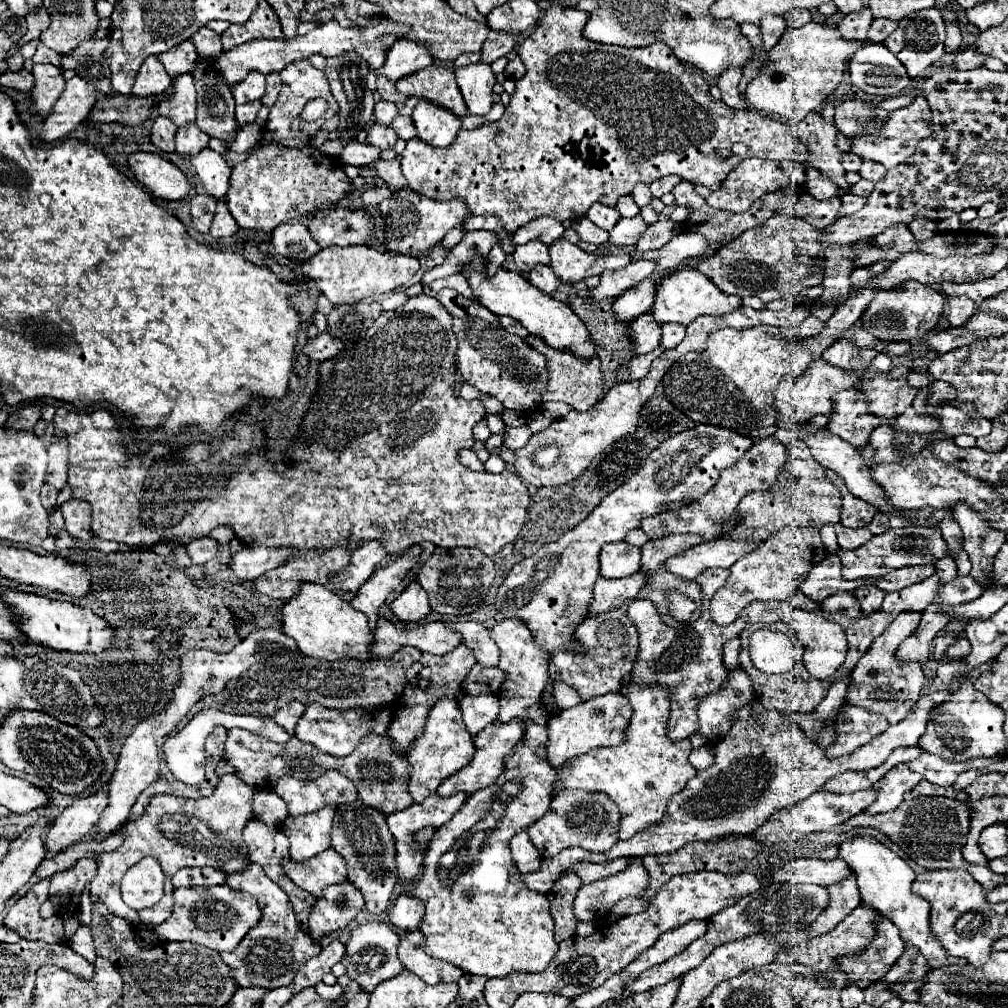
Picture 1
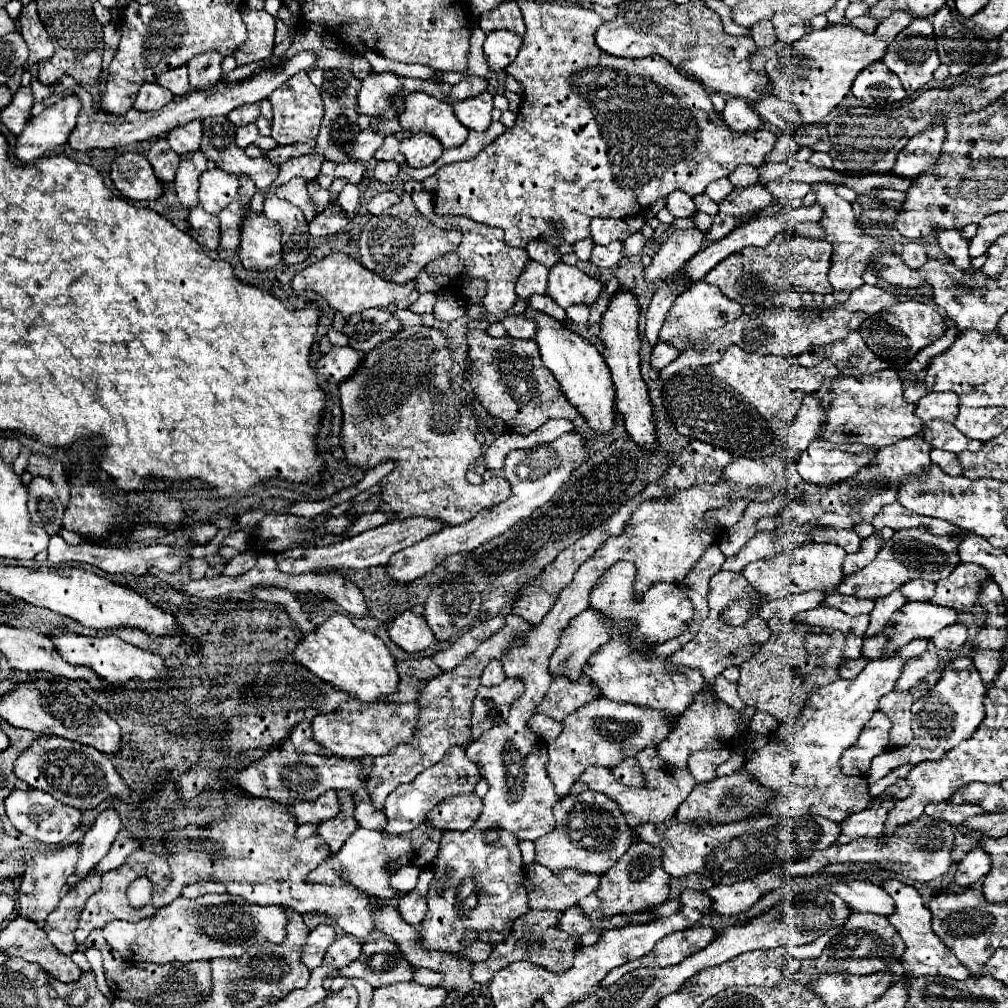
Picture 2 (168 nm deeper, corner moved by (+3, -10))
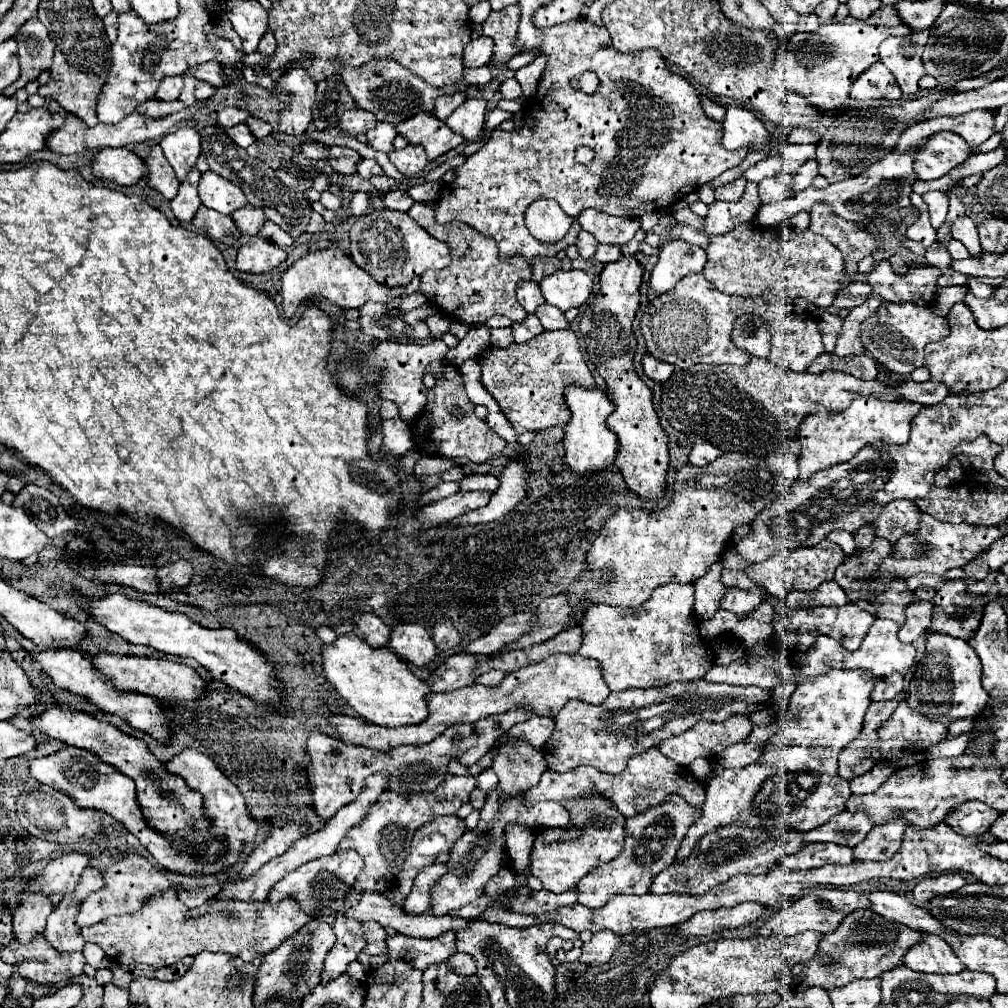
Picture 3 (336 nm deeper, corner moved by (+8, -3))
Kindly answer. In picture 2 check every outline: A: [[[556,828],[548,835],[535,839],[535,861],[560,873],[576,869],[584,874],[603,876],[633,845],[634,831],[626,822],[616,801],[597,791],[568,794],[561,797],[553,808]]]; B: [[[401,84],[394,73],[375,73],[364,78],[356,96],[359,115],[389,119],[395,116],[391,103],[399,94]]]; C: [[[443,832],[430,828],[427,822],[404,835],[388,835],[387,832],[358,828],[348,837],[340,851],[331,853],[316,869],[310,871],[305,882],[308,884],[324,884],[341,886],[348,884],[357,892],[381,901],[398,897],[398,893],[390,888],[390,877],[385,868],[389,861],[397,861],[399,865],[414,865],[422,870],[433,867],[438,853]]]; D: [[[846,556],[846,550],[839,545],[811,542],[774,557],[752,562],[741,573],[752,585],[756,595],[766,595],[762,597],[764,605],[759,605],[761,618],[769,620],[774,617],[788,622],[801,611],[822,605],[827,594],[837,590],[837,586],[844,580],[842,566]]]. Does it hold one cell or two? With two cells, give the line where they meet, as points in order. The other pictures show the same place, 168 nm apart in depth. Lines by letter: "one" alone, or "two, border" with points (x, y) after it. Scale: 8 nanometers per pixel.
A: one
B: one
C: one
D: two, border (827, 593), (814, 589), (772, 600), (764, 600)

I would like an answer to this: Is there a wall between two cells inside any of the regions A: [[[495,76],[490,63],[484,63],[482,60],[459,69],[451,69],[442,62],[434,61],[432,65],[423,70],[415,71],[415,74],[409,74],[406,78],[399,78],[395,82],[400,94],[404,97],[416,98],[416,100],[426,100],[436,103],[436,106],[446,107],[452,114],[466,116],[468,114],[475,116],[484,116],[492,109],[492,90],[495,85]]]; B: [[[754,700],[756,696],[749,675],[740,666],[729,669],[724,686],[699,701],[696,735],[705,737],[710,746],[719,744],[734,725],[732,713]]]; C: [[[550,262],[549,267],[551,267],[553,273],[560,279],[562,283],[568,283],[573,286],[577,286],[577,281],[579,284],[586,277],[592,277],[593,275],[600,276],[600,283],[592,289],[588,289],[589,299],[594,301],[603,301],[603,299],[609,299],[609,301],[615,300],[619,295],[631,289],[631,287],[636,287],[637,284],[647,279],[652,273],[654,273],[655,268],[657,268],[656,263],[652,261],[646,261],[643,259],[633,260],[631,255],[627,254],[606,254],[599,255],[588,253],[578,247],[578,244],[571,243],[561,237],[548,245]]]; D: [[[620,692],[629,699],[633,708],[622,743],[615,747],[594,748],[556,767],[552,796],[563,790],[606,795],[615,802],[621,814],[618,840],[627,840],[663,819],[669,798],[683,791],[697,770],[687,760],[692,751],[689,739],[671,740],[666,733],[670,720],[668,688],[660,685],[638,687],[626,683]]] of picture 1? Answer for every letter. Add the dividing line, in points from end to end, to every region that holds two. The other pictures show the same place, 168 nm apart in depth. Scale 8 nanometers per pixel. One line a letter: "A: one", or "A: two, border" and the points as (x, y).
A: two, border (455, 71), (453, 73), (455, 82), (468, 113)
B: one
C: two, border (631, 259), (627, 264), (618, 268), (606, 269), (599, 275)
D: one

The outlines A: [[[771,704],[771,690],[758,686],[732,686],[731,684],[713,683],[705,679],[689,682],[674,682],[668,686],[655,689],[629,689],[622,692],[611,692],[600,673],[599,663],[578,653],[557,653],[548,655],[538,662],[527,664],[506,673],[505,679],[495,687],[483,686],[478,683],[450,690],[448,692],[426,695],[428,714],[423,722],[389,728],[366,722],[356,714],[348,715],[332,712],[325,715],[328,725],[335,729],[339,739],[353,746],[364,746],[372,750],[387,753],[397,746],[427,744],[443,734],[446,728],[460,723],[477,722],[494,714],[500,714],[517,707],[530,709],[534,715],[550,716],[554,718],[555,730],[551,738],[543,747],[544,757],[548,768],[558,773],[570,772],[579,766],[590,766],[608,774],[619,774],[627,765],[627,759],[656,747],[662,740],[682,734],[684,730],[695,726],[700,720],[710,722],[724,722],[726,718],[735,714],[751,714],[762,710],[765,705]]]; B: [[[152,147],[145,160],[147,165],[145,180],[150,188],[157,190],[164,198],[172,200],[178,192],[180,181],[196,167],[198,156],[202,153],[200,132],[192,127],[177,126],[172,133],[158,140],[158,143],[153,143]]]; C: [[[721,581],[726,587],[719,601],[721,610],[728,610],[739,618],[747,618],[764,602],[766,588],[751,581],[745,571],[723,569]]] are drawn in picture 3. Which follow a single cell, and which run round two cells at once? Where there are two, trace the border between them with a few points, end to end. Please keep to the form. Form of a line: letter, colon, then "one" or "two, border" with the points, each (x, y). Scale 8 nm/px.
A: two, border (611, 692), (598, 704), (589, 703), (577, 698), (569, 699), (554, 717)
B: two, border (158, 142), (164, 157), (179, 181)
C: two, border (756, 584), (746, 589), (736, 586), (726, 587)

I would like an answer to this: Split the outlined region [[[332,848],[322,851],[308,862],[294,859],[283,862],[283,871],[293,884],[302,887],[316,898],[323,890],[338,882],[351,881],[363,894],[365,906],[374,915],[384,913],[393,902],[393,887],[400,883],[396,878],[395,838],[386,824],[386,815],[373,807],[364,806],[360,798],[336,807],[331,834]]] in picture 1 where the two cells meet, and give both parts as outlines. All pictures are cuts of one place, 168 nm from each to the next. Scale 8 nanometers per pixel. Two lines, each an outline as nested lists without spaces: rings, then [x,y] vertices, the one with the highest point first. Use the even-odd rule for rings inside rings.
[[[357,798],[352,803],[339,805],[339,807],[336,807],[332,824],[331,843],[332,849],[335,849],[345,859],[348,880],[355,887],[358,887],[361,894],[363,894],[365,906],[368,911],[376,916],[384,913],[390,907],[391,902],[393,902],[393,897],[396,895],[396,891],[393,893],[395,883],[397,887],[400,883],[398,878],[396,878],[395,838],[393,838],[389,827],[387,827],[386,815],[373,807],[364,806],[364,803],[360,802],[360,798]]]
[[[332,848],[322,851],[308,862],[297,862],[291,858],[285,860],[283,871],[293,884],[316,898],[322,898],[326,887],[348,880],[346,861]]]

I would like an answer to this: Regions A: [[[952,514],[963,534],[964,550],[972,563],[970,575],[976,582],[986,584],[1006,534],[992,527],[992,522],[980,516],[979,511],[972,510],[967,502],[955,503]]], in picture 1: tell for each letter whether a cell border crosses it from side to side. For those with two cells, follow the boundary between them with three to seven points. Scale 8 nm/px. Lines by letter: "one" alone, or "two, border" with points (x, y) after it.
A: one

